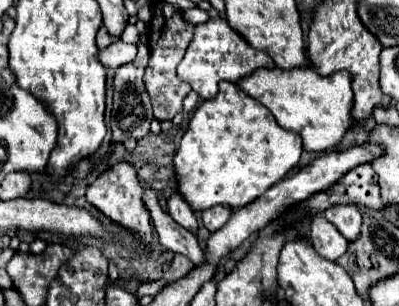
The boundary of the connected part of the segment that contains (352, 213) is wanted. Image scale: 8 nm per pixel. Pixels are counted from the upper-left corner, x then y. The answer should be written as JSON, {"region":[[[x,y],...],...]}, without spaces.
{"region":[[[333,205],[323,217],[331,221],[347,241],[353,241],[361,233],[361,211],[355,205]]]}

